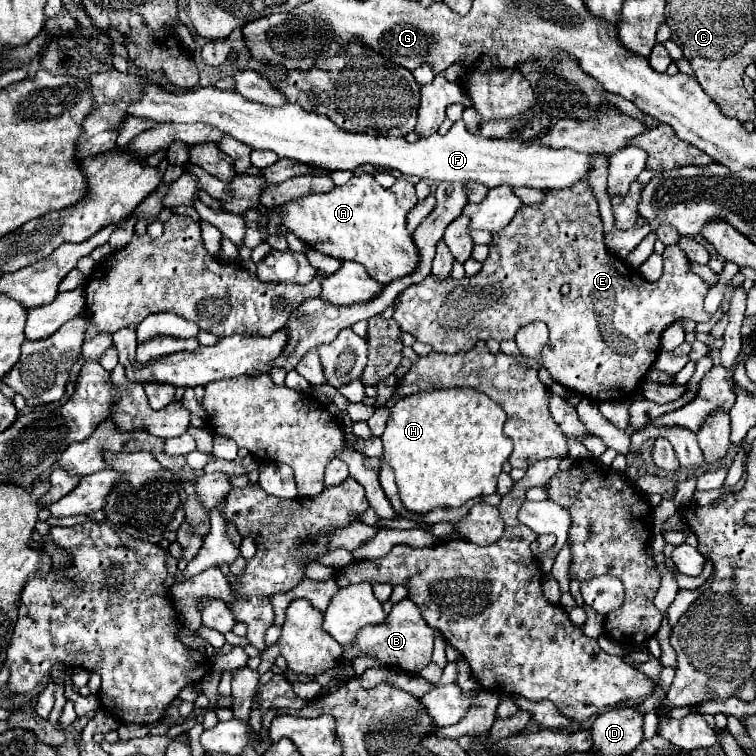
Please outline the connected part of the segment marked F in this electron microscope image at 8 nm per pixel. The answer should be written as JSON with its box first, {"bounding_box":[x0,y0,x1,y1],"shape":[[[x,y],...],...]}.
{"bounding_box":[128,81,592,189],"shape":[[[146,81],[144,97],[128,107],[128,115],[146,117],[154,121],[196,123],[204,121],[230,137],[246,143],[250,149],[270,149],[278,157],[288,157],[298,163],[320,167],[328,171],[354,171],[360,165],[396,169],[404,175],[416,175],[426,181],[478,181],[486,187],[534,187],[534,189],[568,189],[574,183],[588,179],[592,171],[592,157],[580,151],[550,149],[520,139],[484,139],[466,131],[464,121],[456,121],[446,135],[420,137],[408,143],[404,137],[348,133],[332,123],[326,115],[302,111],[298,105],[268,107],[244,99],[240,93],[220,91],[216,87],[196,89],[174,95],[154,81]]]}

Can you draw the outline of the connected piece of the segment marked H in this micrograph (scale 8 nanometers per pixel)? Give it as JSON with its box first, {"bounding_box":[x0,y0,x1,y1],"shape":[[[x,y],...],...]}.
{"bounding_box":[380,387,512,513],"shape":[[[472,387],[418,391],[418,395],[396,401],[390,407],[388,425],[380,439],[384,443],[384,459],[396,473],[396,485],[404,507],[414,513],[428,513],[436,507],[460,507],[474,497],[492,495],[502,465],[512,453],[512,441],[502,431],[504,423],[504,409]]]}

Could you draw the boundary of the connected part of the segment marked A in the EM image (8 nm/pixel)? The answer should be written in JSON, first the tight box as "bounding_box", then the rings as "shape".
{"bounding_box":[280,175,418,285],"shape":[[[360,175],[352,177],[346,185],[334,187],[330,193],[312,193],[308,197],[302,197],[298,201],[286,203],[282,207],[284,221],[280,227],[280,233],[284,235],[286,229],[294,231],[302,241],[306,241],[312,249],[346,261],[356,261],[366,267],[368,275],[382,285],[392,283],[394,279],[402,279],[406,275],[412,275],[418,267],[418,247],[412,239],[412,233],[406,229],[406,215],[408,211],[418,203],[414,185],[400,179],[390,189],[384,189],[378,185],[378,181],[372,175]]]}

